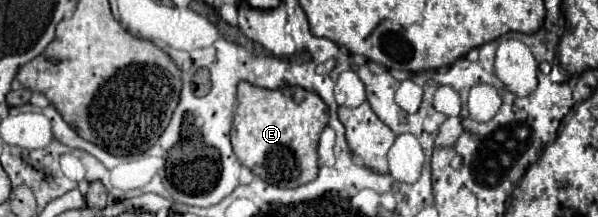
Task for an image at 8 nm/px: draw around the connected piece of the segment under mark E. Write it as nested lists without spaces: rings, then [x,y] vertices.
[[[238,84],[238,108],[232,124],[232,148],[238,160],[268,184],[296,188],[318,176],[318,140],[328,124],[328,106],[310,90],[286,86],[278,90]]]

